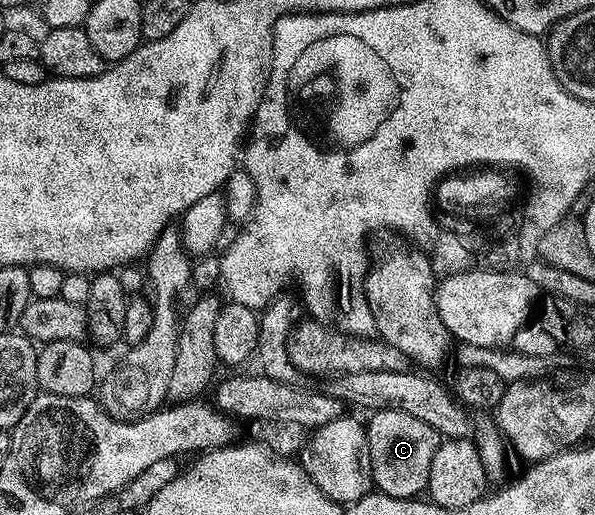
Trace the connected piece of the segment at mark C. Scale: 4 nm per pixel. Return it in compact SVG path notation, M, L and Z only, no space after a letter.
M374 411L367 416L368 460L372 466L372 482L381 495L411 499L419 496L428 485L428 470L442 437L426 421L401 411Z

